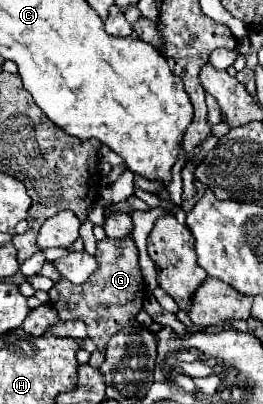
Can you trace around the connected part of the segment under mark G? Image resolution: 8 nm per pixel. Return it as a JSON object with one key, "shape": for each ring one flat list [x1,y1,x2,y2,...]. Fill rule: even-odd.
{"shape":[[106,237,97,242,96,255,105,256,105,263,99,263,97,271,83,285,73,285,71,281,61,279,53,285,49,297,51,305,59,313,59,319,81,319,87,325,87,337,97,345,99,351,105,351,107,339,115,335,115,331,133,331,131,325,135,325,135,315,141,311,145,283,137,263,137,247,131,239]]}

